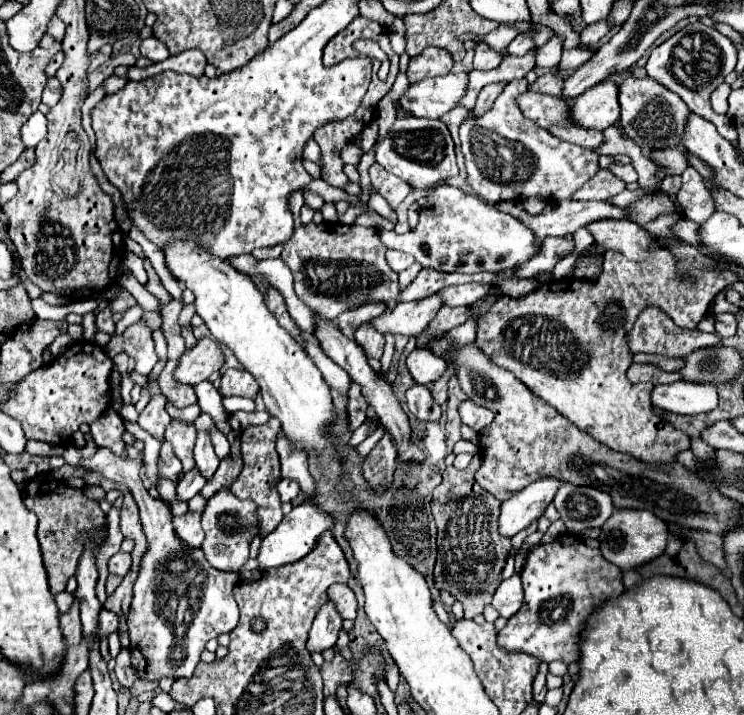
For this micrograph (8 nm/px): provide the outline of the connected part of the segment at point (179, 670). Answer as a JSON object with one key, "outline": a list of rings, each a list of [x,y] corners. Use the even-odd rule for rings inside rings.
{"outline":[[[98,448],[96,454],[82,462],[82,468],[100,472],[116,484],[130,488],[138,510],[140,522],[148,540],[146,554],[142,556],[138,578],[132,590],[132,606],[128,614],[130,632],[130,652],[132,668],[136,676],[144,682],[158,682],[160,678],[192,678],[194,668],[200,662],[200,654],[206,650],[206,642],[228,634],[238,624],[238,604],[234,600],[232,588],[238,584],[238,576],[232,572],[220,572],[204,558],[202,548],[186,546],[174,532],[174,514],[162,500],[154,500],[142,486],[140,472],[143,451],[138,458],[120,460],[112,456],[106,448]],[[176,560],[174,568],[168,570],[168,562]]]}

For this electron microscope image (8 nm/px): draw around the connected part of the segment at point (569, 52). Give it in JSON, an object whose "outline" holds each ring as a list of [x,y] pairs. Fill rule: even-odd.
{"outline":[[[580,46],[564,48],[558,68],[562,68],[562,70],[576,70],[576,68],[580,68],[580,64],[588,62],[592,58],[592,54],[594,54],[592,48],[580,48]]]}

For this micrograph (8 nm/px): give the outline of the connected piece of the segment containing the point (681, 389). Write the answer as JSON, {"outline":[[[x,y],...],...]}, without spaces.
{"outline":[[[674,382],[656,386],[652,392],[652,404],[674,414],[700,414],[712,412],[718,406],[716,384],[698,382]]]}

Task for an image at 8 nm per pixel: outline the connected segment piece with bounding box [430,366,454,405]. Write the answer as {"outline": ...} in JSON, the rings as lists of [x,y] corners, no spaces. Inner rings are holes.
{"outline":[[[448,366],[448,372],[446,372],[446,374],[432,386],[432,390],[430,390],[432,398],[434,398],[439,405],[446,402],[446,384],[448,384],[448,378],[450,378],[450,376],[454,376],[454,368],[452,368],[452,366]]]}

